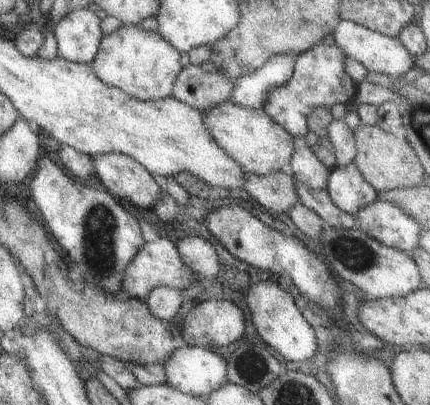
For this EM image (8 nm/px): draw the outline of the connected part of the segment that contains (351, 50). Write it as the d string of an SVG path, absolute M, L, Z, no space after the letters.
M339 19L331 35L333 35L335 44L340 47L345 57L350 57L350 59L362 63L369 72L388 75L388 77L394 79L406 74L414 66L412 55L396 37L381 35L362 25L341 19Z

